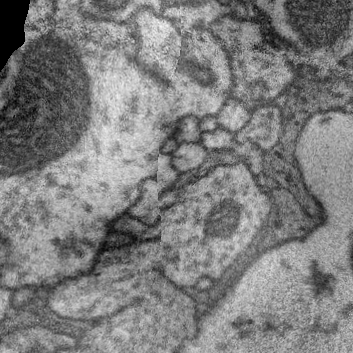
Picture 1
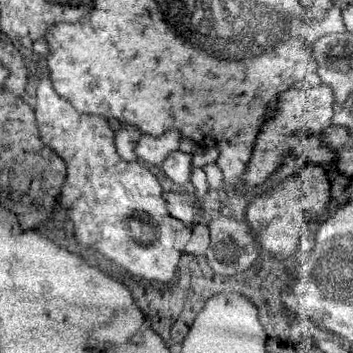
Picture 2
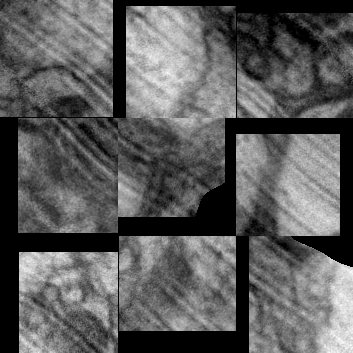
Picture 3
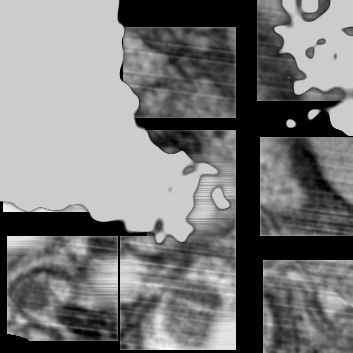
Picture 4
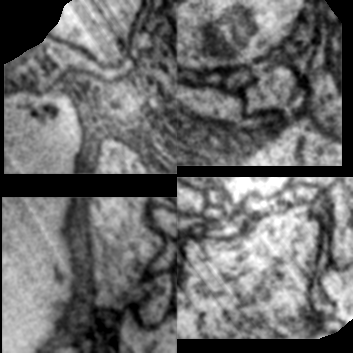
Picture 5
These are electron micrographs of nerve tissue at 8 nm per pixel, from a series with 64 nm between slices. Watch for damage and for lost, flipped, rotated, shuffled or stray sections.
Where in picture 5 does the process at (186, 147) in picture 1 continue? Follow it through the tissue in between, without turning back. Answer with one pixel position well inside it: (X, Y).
(175, 225)

